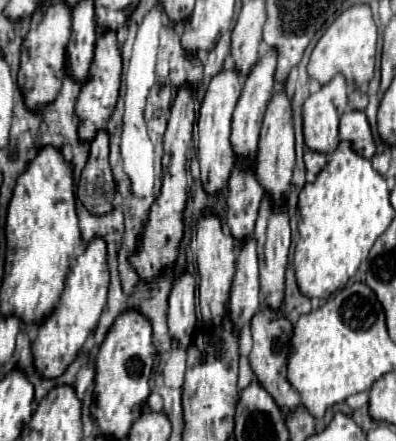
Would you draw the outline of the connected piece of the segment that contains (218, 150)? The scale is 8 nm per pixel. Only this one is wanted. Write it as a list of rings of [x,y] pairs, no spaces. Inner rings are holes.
[[[221,69],[209,83],[199,109],[199,161],[201,161],[201,181],[207,193],[221,191],[229,179],[231,167],[237,159],[231,145],[231,115],[241,93],[241,73],[237,69]]]

